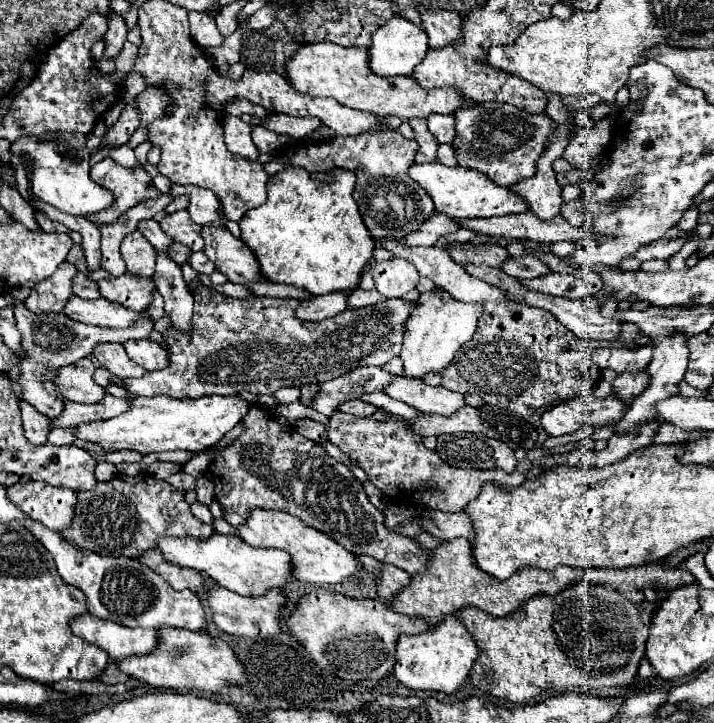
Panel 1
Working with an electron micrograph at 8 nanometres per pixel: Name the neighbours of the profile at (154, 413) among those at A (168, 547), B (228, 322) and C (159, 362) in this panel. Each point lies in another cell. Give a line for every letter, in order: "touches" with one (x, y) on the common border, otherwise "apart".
A: apart
B: touches (184, 398)
C: apart

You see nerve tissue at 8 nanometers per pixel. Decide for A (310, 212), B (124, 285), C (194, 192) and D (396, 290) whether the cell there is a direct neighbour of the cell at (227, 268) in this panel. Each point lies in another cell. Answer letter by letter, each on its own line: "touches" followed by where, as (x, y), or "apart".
A: touches (254, 255)
B: apart
C: touches (212, 223)
D: apart

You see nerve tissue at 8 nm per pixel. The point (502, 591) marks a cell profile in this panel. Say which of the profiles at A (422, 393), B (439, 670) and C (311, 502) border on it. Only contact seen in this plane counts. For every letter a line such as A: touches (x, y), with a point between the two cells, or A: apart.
A: apart
B: touches (443, 618)
C: touches (425, 565)

